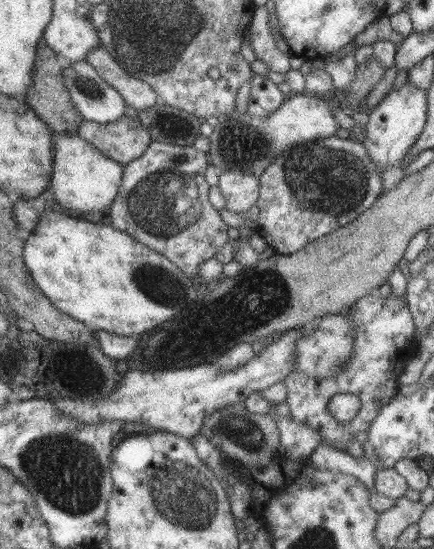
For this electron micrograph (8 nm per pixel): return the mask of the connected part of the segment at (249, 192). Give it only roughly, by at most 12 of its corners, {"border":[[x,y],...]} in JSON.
{"border":[[222,171],[224,210],[246,213],[258,200],[254,173]]}

